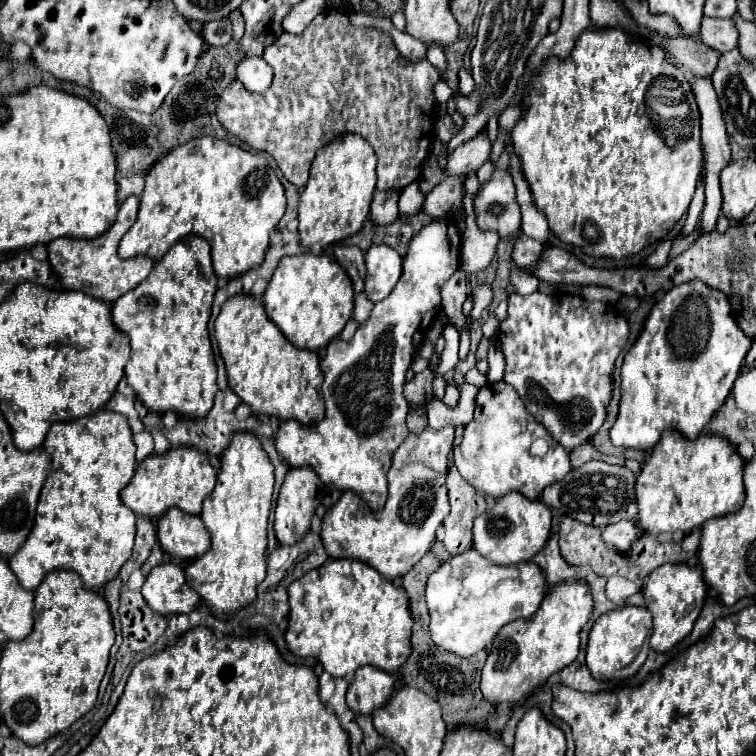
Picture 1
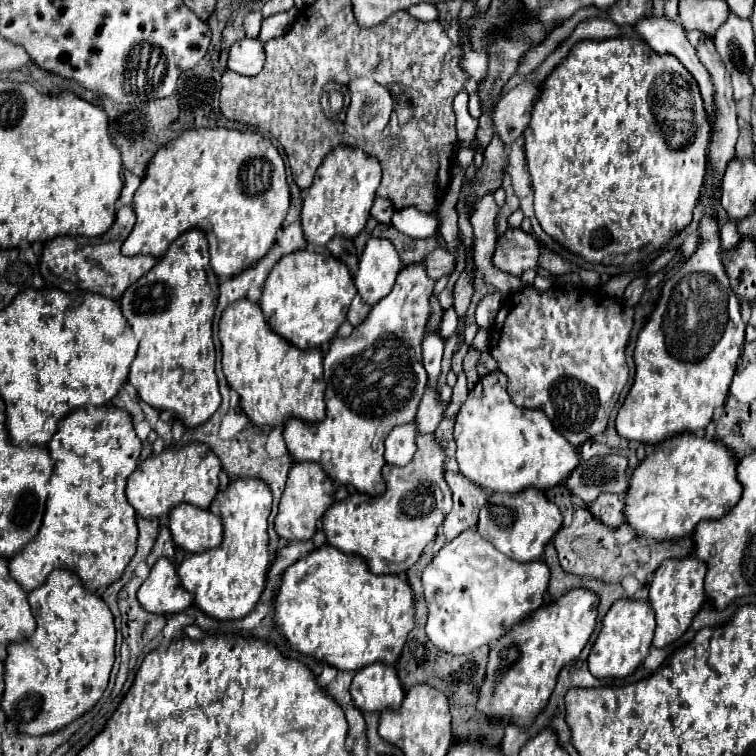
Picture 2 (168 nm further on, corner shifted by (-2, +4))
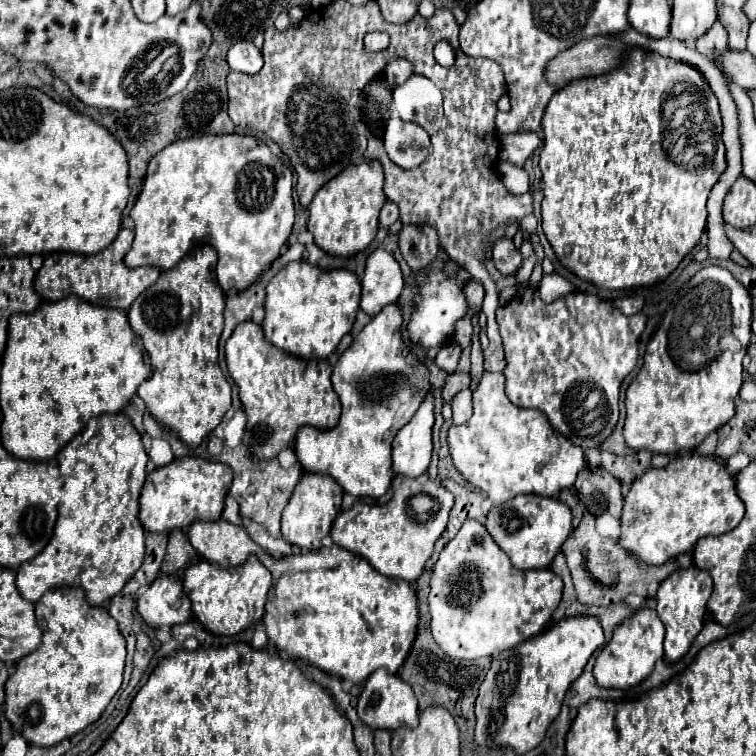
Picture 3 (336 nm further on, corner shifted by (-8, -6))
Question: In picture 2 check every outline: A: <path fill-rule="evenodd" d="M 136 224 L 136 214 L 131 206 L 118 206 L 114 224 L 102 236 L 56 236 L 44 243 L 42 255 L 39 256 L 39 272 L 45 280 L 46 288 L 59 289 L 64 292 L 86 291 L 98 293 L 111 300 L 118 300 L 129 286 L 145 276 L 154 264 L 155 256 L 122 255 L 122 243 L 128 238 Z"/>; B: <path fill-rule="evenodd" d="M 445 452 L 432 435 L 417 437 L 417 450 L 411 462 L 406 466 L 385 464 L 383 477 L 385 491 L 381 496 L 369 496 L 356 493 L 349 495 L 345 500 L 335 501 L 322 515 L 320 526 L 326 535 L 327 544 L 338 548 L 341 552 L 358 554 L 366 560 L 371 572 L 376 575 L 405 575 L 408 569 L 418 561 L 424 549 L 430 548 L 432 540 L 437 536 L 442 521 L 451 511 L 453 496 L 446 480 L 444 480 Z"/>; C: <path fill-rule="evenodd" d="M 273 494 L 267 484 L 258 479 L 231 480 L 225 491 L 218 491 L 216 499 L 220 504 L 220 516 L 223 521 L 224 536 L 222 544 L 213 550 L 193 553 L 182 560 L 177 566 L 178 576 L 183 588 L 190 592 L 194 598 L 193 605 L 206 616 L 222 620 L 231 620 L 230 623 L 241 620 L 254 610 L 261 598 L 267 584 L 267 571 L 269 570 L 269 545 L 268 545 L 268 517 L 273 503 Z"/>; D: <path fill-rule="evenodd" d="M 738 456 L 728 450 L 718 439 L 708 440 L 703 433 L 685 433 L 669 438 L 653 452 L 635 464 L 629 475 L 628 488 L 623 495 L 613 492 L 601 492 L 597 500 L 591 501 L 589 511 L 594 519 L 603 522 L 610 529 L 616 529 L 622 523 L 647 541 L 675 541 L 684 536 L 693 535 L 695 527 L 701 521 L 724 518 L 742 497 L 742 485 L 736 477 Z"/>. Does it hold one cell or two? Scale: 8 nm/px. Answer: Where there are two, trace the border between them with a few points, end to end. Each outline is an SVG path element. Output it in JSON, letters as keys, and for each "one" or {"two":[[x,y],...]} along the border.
{"A":"one","B":"one","C":"one","D":{"two":[[621,495],[622,514],[625,522]]}}

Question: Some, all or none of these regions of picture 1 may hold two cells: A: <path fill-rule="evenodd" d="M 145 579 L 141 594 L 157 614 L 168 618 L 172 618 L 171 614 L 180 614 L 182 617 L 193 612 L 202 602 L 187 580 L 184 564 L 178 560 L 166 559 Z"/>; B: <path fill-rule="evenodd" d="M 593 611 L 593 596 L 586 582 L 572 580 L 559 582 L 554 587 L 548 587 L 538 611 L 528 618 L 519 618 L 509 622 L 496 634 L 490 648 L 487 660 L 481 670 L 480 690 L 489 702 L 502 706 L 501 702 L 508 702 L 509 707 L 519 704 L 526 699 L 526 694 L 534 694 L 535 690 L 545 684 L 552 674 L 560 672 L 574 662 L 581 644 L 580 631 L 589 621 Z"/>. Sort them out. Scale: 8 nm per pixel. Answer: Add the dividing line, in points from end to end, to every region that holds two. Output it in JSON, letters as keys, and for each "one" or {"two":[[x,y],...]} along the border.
{"A":"one","B":"one"}

